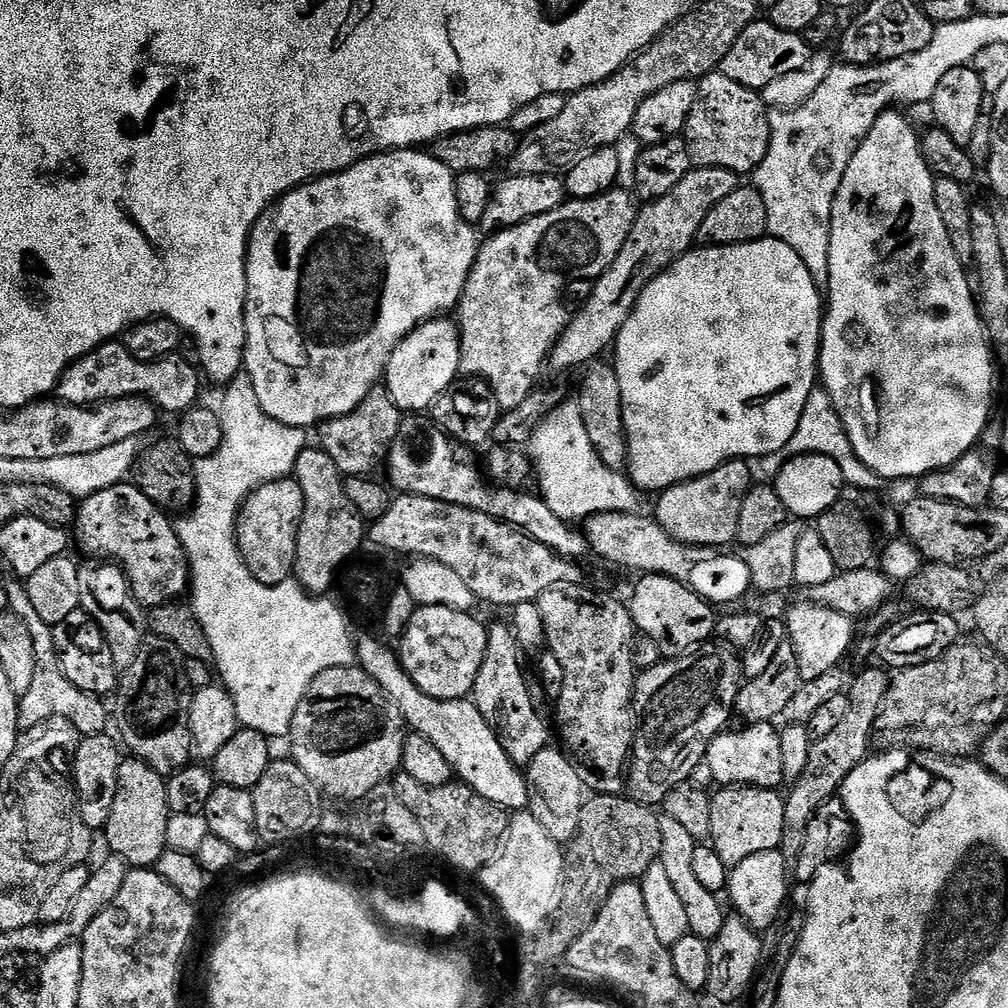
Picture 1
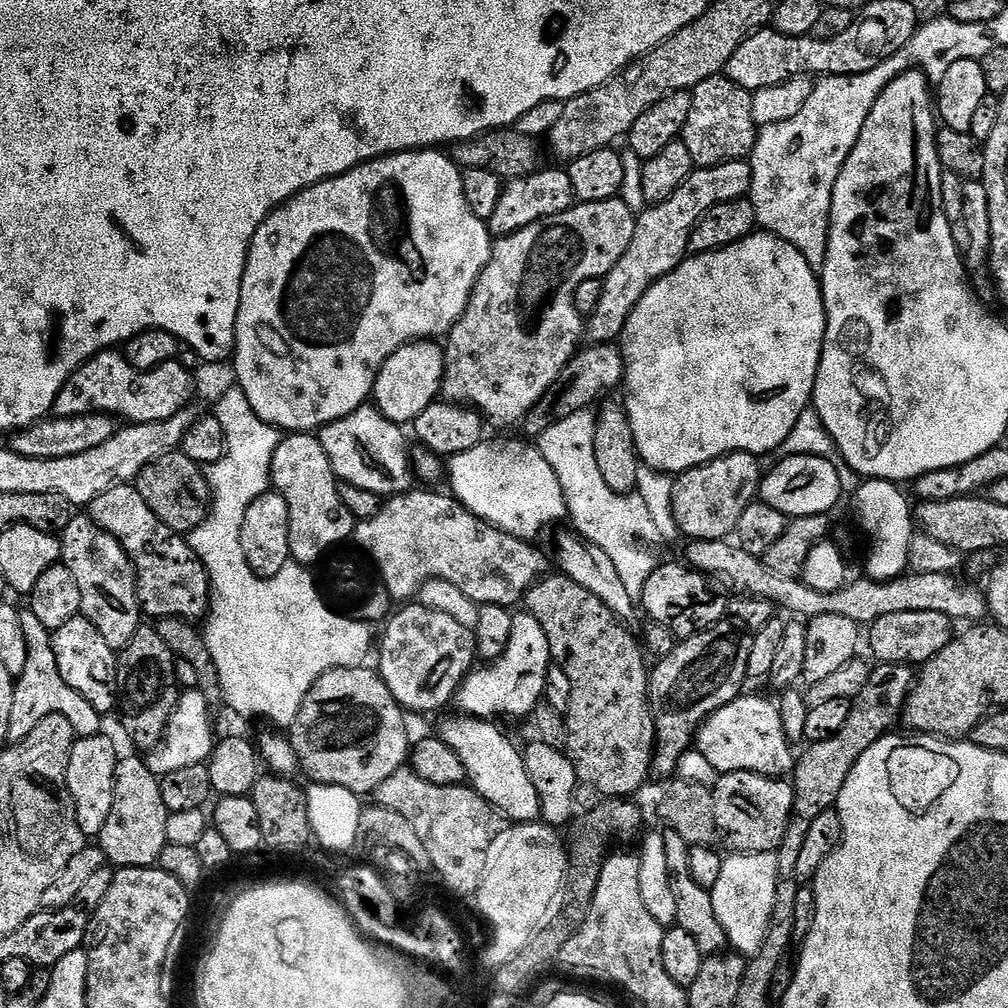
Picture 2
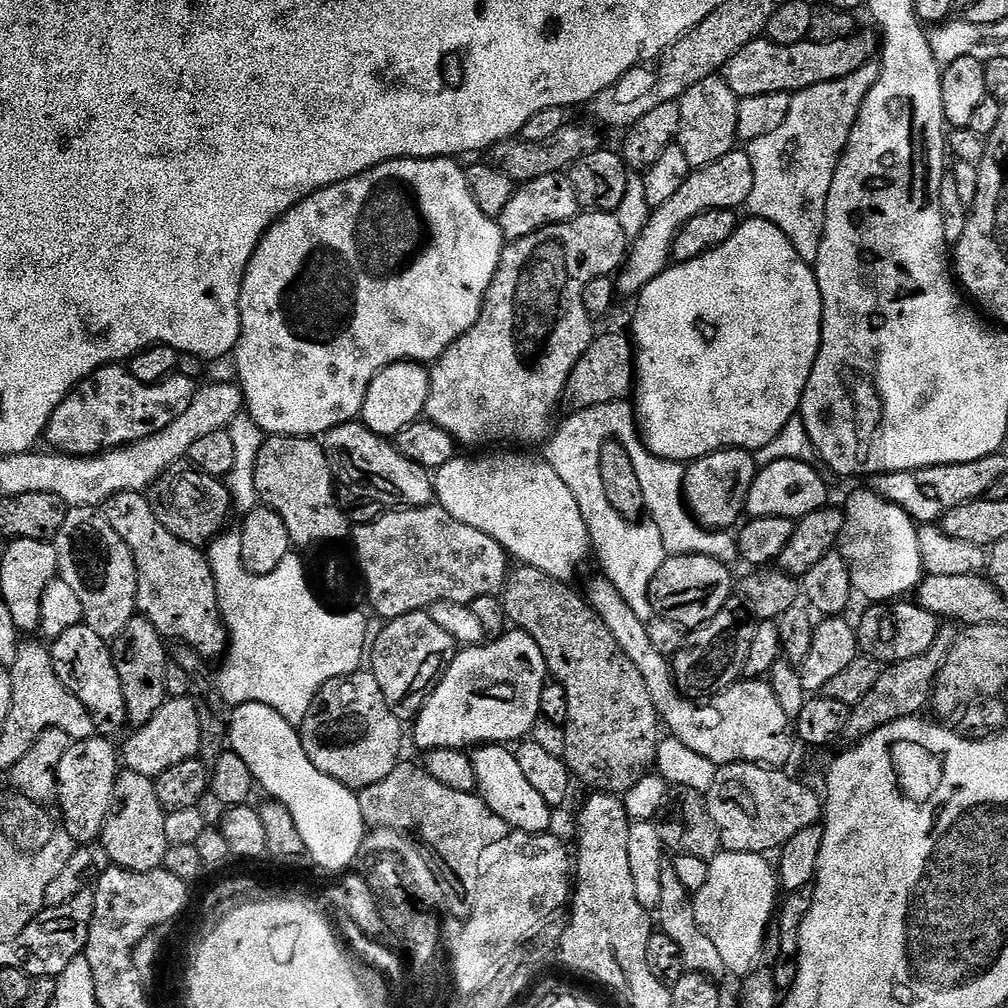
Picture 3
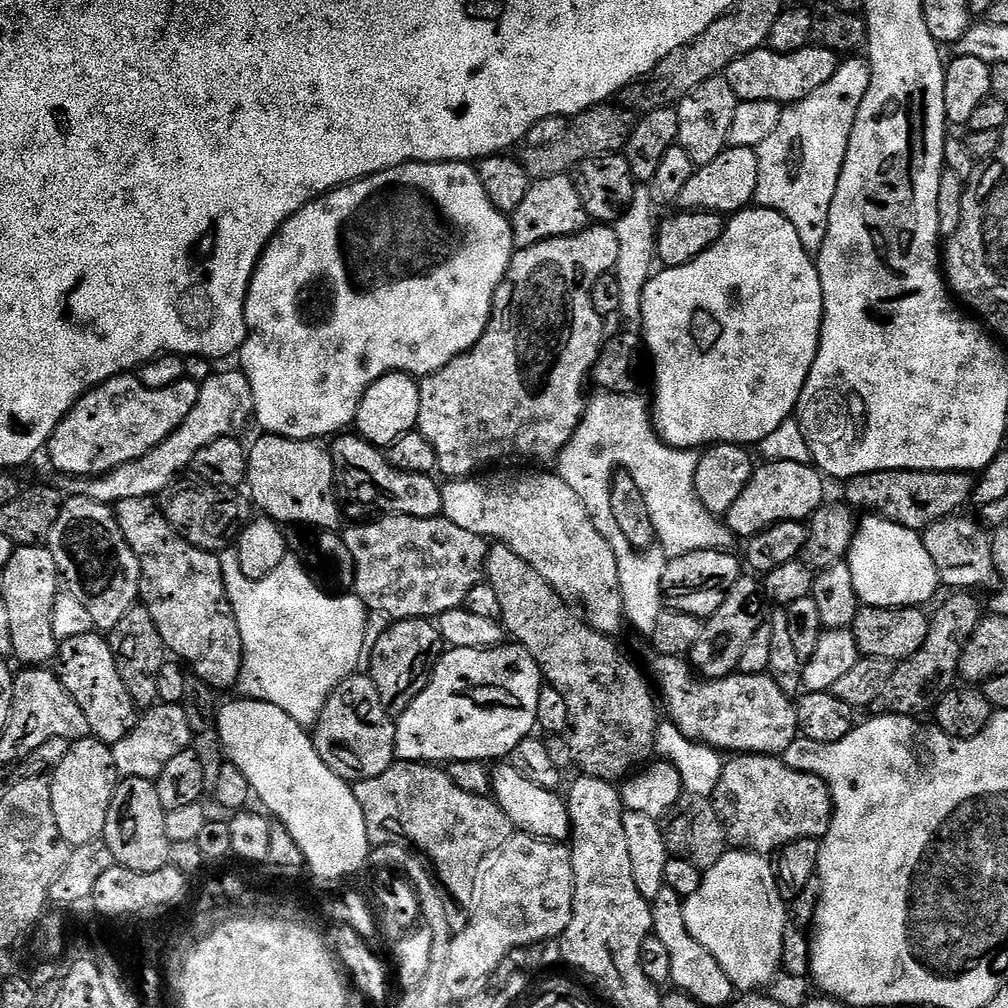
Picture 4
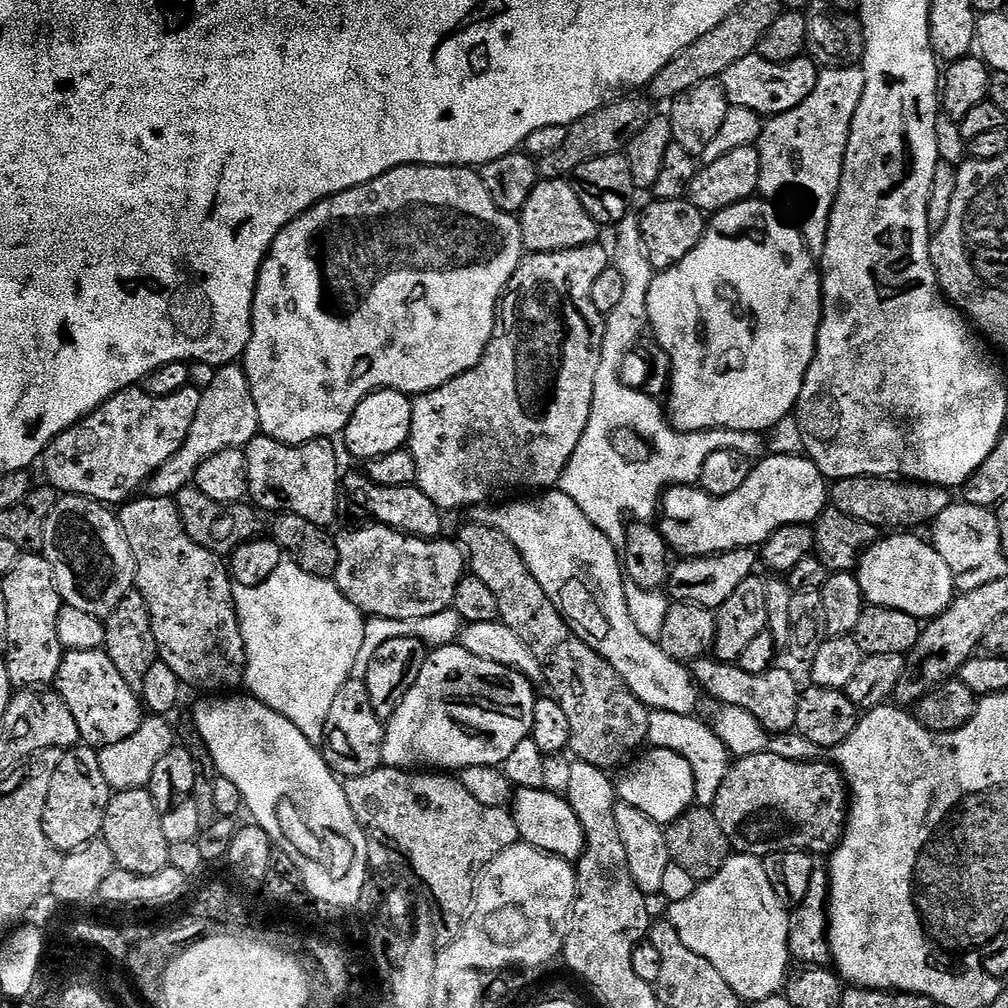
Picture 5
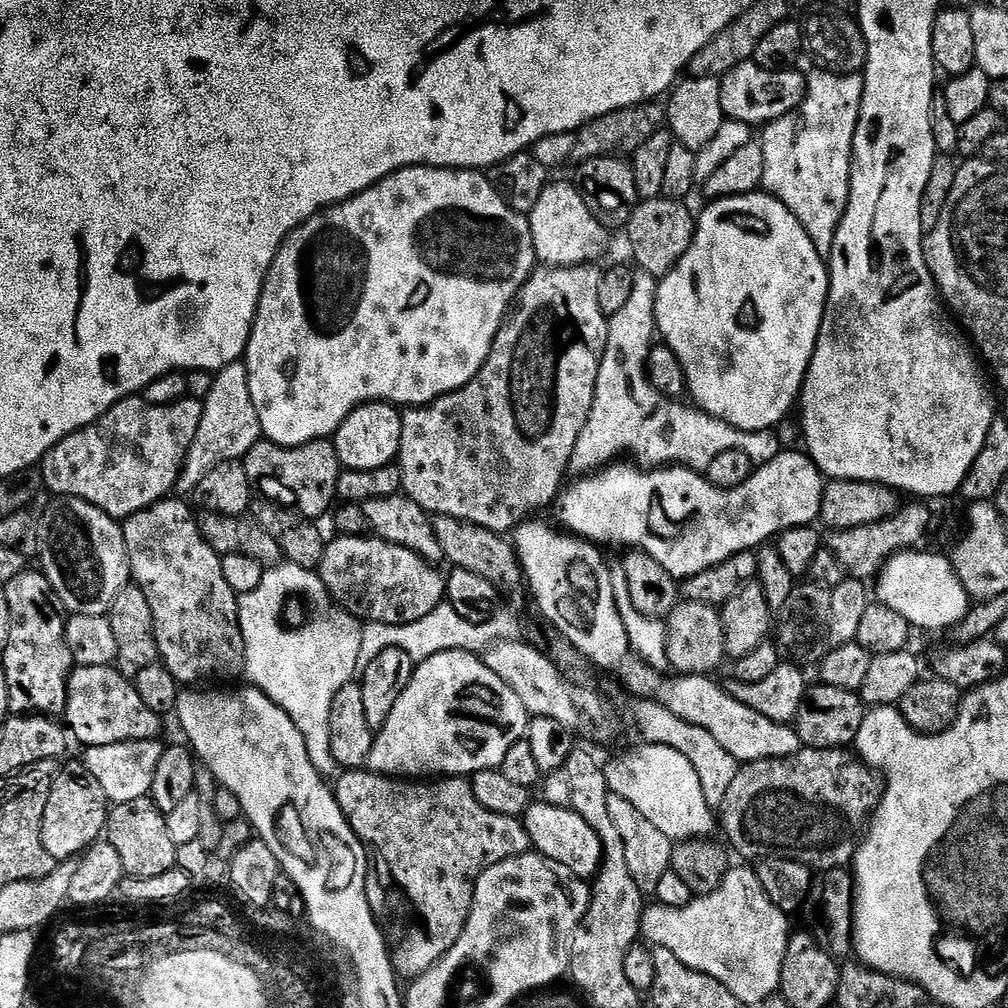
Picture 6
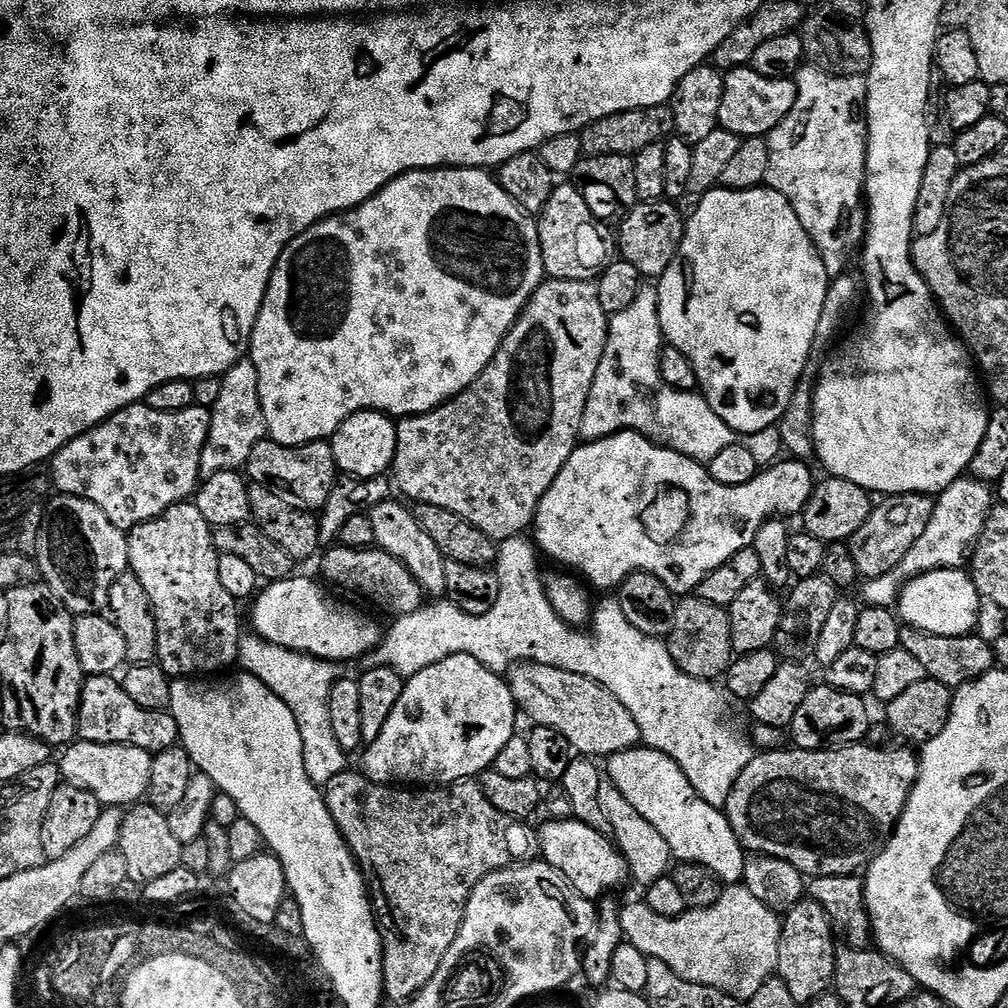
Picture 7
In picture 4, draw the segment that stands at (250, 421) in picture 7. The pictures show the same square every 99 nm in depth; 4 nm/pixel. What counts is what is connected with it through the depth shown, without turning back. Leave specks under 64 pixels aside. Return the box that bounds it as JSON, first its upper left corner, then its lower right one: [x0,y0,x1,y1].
[67,371,253,506]

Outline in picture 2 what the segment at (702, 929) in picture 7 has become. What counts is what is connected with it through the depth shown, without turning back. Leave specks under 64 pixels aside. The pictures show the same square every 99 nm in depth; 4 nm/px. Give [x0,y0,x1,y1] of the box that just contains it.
[710,852,778,958]

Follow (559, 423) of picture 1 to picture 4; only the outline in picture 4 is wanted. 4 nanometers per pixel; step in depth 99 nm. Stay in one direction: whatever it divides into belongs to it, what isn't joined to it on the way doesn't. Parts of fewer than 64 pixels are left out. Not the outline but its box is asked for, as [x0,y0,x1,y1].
[558,391,734,636]

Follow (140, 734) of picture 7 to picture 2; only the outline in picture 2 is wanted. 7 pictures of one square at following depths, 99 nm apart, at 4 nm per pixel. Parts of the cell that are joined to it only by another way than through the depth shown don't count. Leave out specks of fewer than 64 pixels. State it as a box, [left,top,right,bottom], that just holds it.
[52,615,118,714]

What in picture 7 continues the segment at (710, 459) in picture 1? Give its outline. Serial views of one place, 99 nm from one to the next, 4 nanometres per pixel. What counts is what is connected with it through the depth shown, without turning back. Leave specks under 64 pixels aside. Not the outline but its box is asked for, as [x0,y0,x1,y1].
[658,186,830,432]

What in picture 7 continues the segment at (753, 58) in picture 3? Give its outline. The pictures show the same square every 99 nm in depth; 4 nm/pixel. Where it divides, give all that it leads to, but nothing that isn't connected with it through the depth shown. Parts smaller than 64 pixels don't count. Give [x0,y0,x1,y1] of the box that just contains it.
[718,66,796,138]

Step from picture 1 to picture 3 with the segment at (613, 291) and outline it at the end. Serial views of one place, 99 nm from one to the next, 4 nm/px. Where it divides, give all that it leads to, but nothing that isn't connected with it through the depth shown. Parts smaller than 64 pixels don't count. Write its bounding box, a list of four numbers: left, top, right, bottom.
[615,150,754,297]

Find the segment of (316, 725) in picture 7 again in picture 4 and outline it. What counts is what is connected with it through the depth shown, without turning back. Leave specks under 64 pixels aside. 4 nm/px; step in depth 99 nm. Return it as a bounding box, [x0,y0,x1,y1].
[219,550,369,730]

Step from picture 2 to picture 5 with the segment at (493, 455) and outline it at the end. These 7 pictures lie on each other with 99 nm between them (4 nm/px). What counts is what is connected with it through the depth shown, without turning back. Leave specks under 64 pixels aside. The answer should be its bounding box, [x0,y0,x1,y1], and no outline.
[475,490,701,717]

